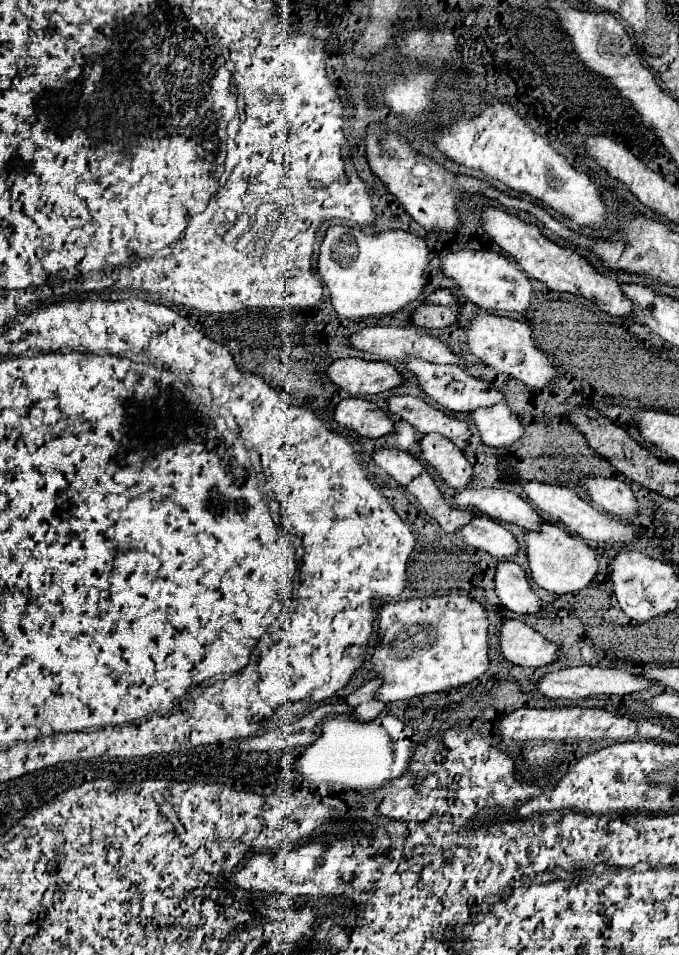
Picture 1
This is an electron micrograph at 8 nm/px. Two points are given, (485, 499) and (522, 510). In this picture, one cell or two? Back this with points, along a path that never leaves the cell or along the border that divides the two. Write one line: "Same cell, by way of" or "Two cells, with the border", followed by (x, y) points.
Same cell, by way of (503, 503)

